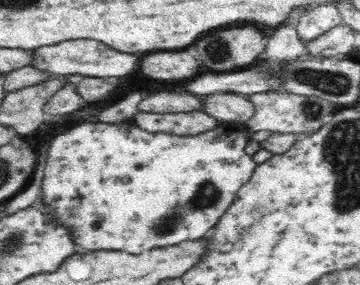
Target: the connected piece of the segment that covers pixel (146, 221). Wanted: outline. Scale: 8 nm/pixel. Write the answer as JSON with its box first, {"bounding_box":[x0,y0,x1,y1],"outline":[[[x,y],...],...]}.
{"bounding_box":[42,121,257,254],"outline":[[[133,121],[122,123],[77,122],[71,129],[52,138],[46,151],[46,163],[44,165],[44,176],[42,183],[42,197],[48,206],[54,208],[56,218],[60,224],[67,225],[74,235],[74,242],[82,249],[91,252],[100,251],[122,251],[128,254],[140,254],[155,248],[176,246],[177,244],[204,238],[220,223],[220,219],[226,215],[230,205],[236,201],[238,191],[252,178],[257,164],[252,156],[246,154],[244,147],[249,141],[250,131],[245,124],[236,122],[220,122],[212,131],[207,131],[195,136],[174,136],[164,133],[150,133],[144,131],[134,124]]]}

